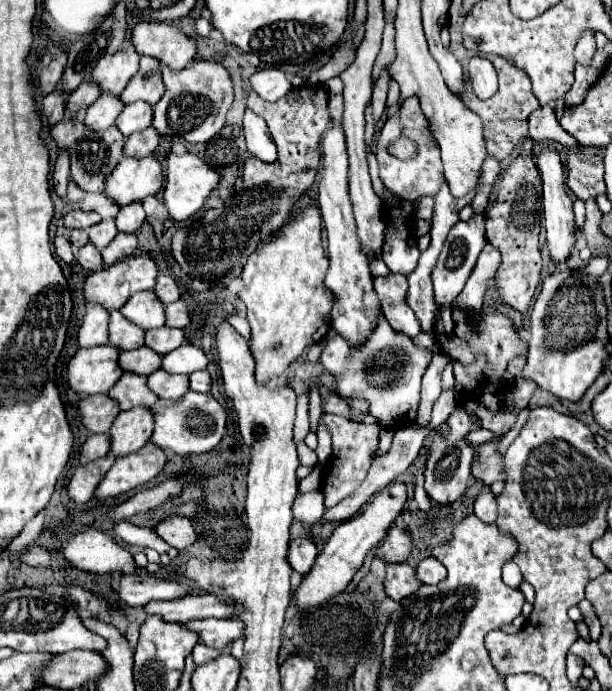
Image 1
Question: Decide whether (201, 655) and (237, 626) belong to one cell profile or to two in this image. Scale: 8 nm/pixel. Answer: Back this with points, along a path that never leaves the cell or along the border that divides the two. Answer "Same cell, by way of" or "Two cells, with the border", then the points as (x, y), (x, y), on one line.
Two cells, with the border (198, 642), (204, 643), (207, 647), (210, 648), (220, 649), (222, 652)

